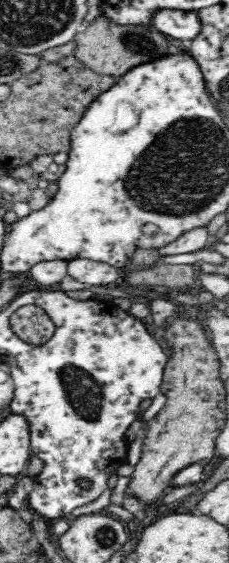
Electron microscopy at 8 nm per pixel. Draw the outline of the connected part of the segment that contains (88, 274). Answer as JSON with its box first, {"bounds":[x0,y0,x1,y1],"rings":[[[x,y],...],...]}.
{"bounds":[68,259,119,286],"rings":[[[75,259],[68,261],[68,275],[88,286],[105,286],[115,283],[119,276],[119,270],[110,264],[88,259]]]}

